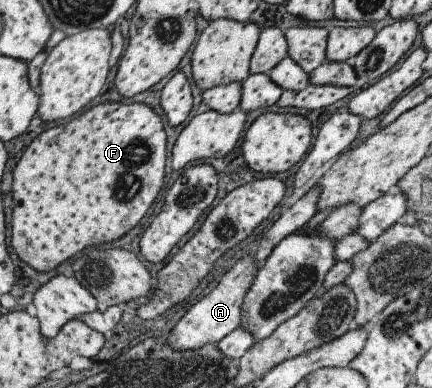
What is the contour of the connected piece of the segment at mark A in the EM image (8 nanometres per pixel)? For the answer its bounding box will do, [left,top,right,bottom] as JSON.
[167,255,260,350]

